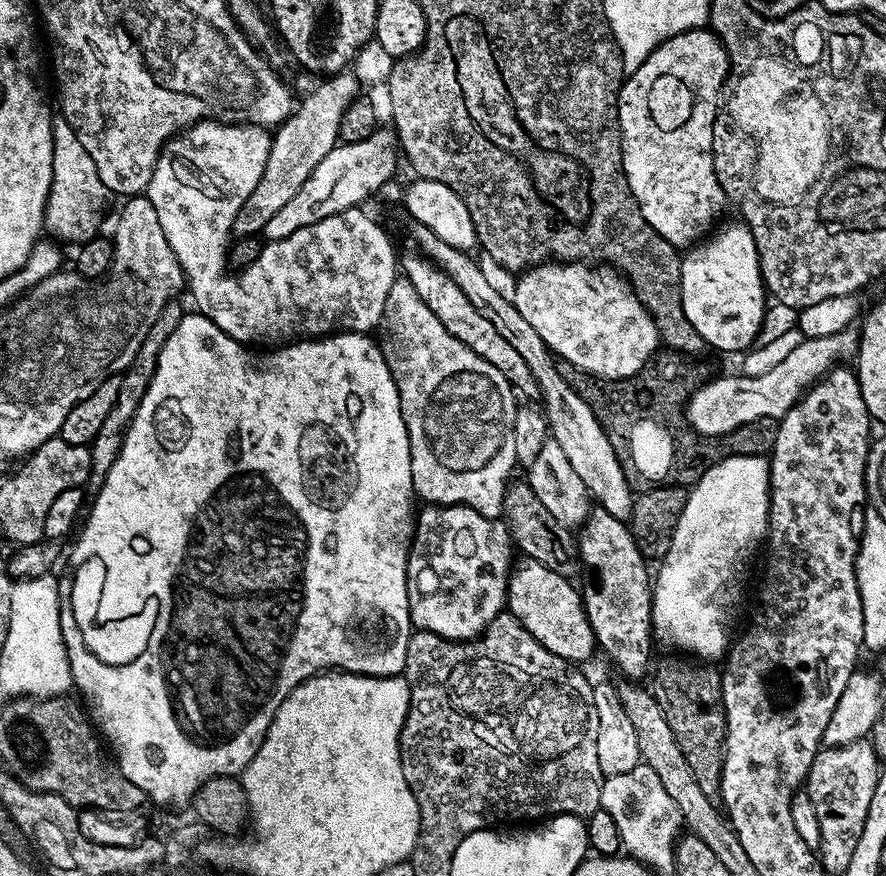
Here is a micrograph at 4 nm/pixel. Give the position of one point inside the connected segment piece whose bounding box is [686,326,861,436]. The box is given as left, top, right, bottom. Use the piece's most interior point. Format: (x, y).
(723, 404)

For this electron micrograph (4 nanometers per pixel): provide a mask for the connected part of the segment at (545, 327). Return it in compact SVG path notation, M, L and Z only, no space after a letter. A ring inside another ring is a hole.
M545 262L519 273L517 293L512 303L518 314L538 330L538 338L546 342L548 351L574 367L602 379L626 379L643 369L657 355L661 343L654 318L644 309L632 285L611 266L593 266L588 262Z

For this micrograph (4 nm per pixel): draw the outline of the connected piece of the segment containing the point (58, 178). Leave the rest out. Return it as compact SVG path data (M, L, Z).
M53 115L52 137L54 138L54 178L44 211L44 232L52 235L56 240L61 240L64 244L79 246L94 239L101 231L100 223L104 220L104 207L107 206L108 200L110 201L110 193L106 190L106 186L102 186L102 178L98 178L94 158L90 158L82 142L78 142L78 134L74 134L70 122L66 122L64 116Z

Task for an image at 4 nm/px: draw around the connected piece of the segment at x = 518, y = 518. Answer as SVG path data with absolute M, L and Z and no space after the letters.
M526 482L509 483L504 491L504 510L502 513L504 525L510 530L512 543L517 549L524 551L523 555L534 562L542 562L546 570L554 570L554 574L576 578L581 575L580 549L573 529L567 528L546 506L542 506L538 494Z

